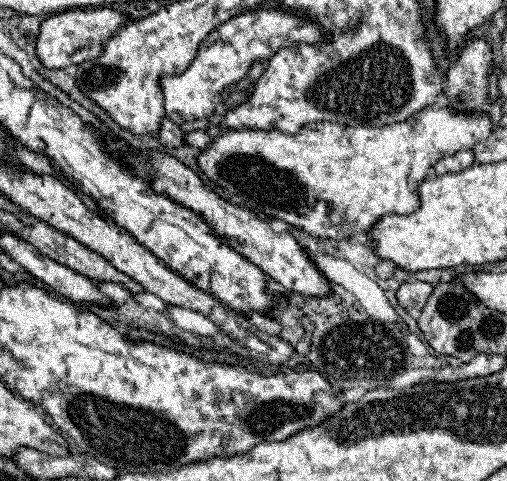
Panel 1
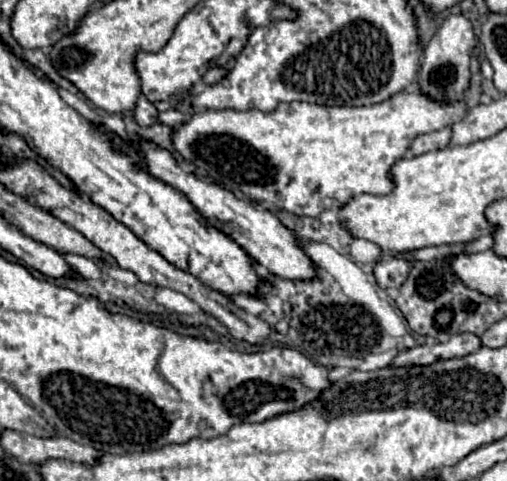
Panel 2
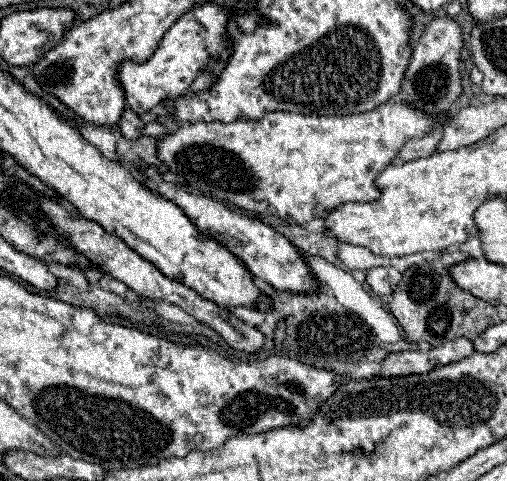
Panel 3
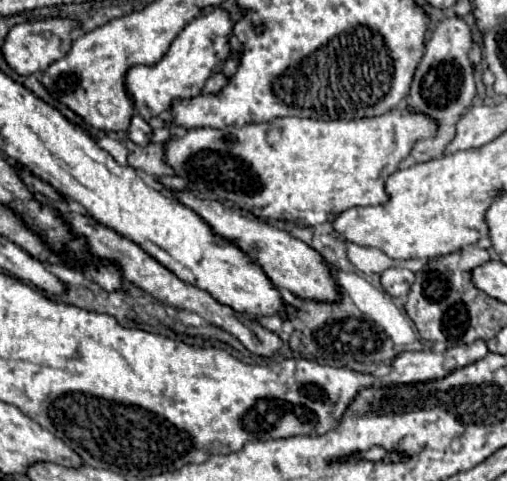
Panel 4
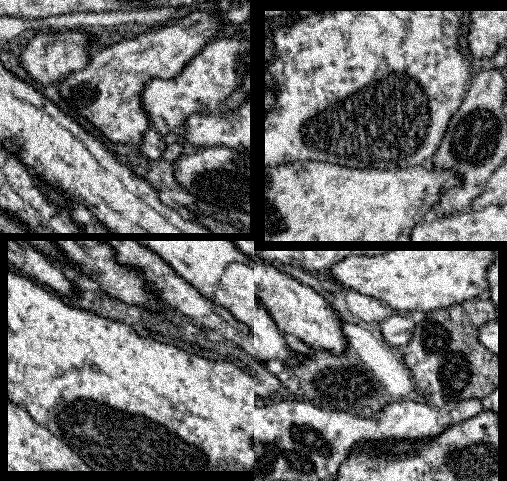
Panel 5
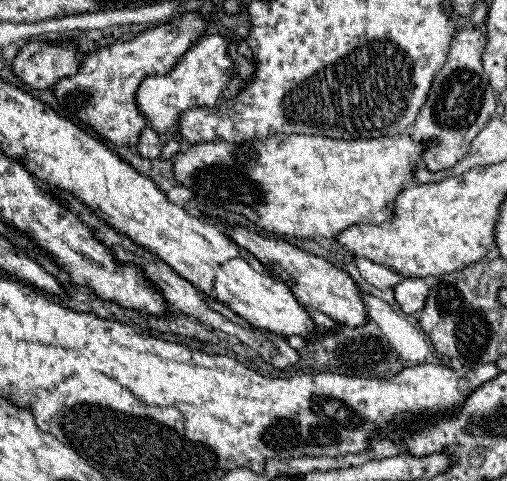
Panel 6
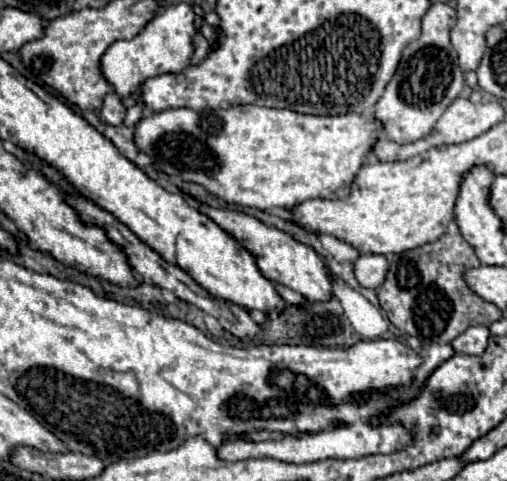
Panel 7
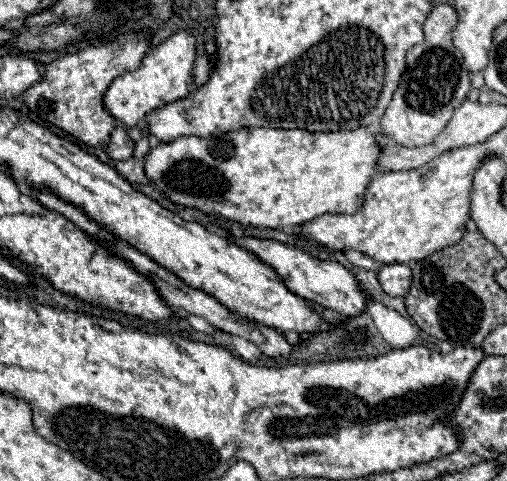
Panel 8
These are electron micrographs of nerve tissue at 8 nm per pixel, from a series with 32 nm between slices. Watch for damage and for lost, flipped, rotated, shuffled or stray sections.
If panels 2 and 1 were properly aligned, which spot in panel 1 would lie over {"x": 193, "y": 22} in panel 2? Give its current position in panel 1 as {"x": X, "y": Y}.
{"x": 214, "y": 43}

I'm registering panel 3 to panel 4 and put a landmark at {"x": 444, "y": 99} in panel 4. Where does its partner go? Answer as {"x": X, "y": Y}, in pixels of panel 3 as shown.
{"x": 432, "y": 98}

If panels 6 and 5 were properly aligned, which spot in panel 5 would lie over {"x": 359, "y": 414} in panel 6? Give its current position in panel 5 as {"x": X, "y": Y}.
{"x": 337, "y": 446}

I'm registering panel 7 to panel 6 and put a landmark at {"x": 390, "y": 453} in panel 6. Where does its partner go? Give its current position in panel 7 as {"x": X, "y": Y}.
{"x": 344, "y": 428}

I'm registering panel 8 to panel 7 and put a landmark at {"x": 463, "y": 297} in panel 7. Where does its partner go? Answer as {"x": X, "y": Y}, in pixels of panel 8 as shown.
{"x": 491, "y": 297}

